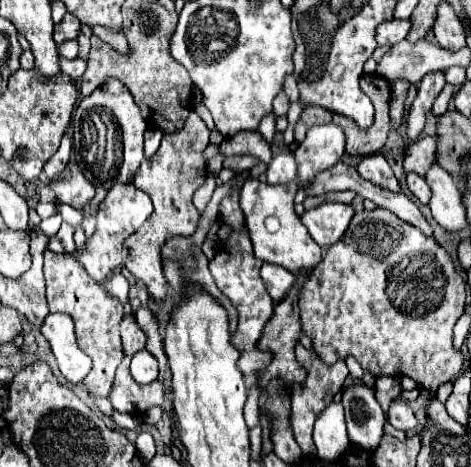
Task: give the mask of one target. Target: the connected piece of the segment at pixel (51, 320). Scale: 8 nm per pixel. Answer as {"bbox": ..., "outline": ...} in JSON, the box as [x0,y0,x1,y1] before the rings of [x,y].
{"bbox":[42,313,92,383],"outline":[[[50,313],[44,317],[42,335],[50,341],[64,379],[68,383],[80,383],[92,369],[92,359],[76,343],[72,317],[64,313]]]}

